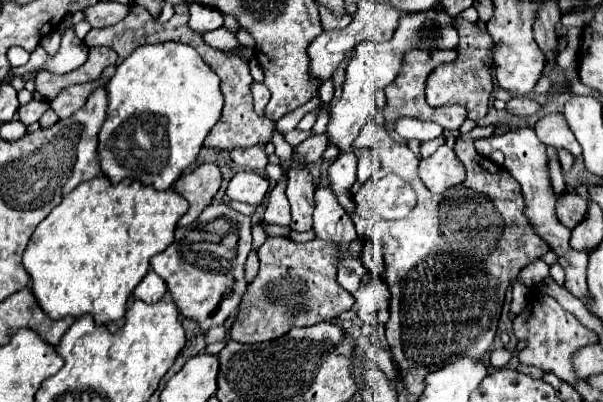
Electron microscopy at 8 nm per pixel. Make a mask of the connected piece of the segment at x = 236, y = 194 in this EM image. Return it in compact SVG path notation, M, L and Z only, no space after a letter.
M236 172L226 190L230 200L246 204L260 204L266 192L268 192L268 180L258 172Z

